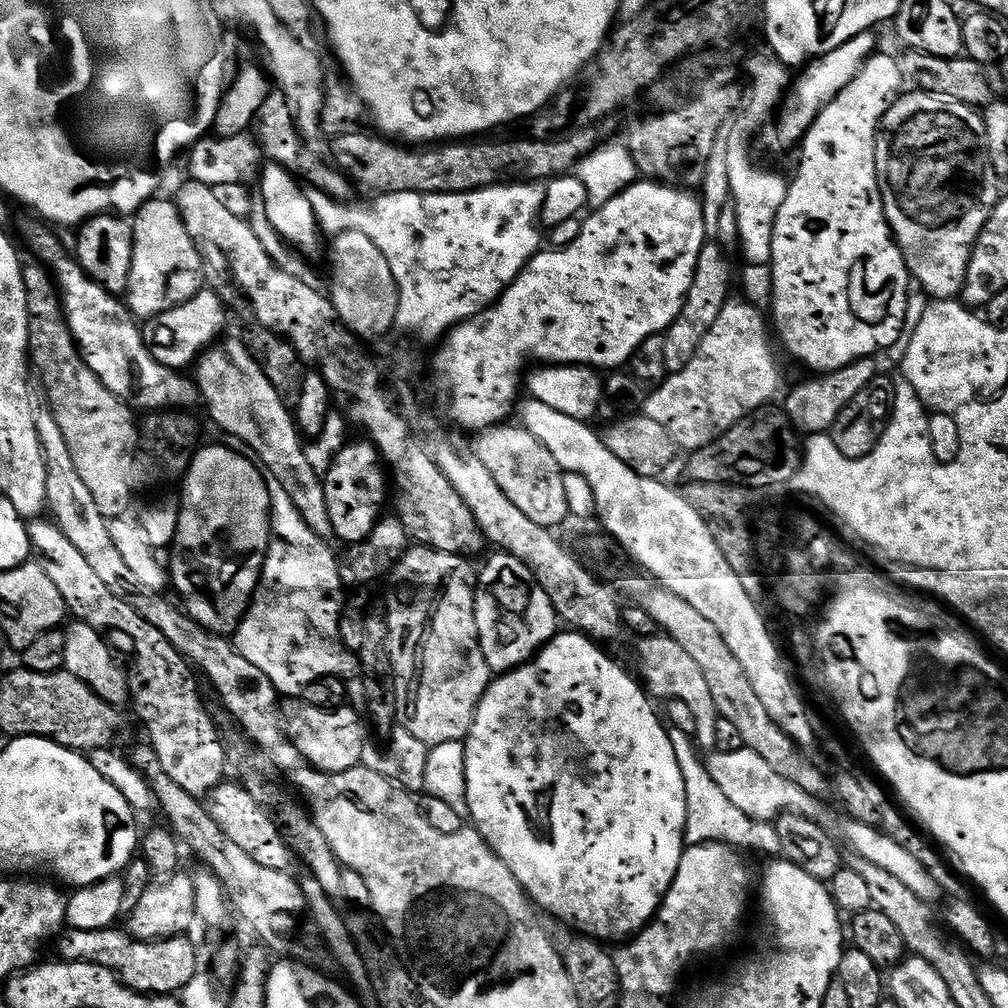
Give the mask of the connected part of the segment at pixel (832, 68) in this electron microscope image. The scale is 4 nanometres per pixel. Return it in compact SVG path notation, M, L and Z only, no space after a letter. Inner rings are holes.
M875 31L863 32L850 42L846 42L838 50L820 57L819 60L811 61L799 73L800 77L796 80L796 85L791 85L792 97L783 101L779 109L780 125L776 128L776 140L780 144L792 144L803 141L804 135L808 133L808 127L818 118L821 110L830 103L862 70L862 66L877 51ZM804 72L804 73L803 73ZM788 100L788 101L787 101ZM784 108L784 109L783 109Z

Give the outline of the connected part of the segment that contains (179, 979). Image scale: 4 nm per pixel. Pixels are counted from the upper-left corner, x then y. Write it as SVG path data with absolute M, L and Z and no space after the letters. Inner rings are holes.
M113 926L102 930L74 928L65 931L58 943L65 961L85 960L106 966L118 973L120 981L135 992L144 992L147 996L170 996L183 993L190 978L201 971L196 948L188 939L187 935L182 935L169 940L138 940L123 927Z

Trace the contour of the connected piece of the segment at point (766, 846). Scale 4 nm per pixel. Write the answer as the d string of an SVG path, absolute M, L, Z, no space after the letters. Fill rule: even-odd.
M701 778L701 780L686 779L684 842L688 846L729 844L731 848L737 850L749 848L752 852L761 852L762 855L768 856L767 858L776 858L782 853L782 842L778 839L775 827L771 823L755 820L742 814L742 810L738 810L738 806L734 806L734 802L730 802L730 798L726 798L726 794L722 794L718 782L707 778Z

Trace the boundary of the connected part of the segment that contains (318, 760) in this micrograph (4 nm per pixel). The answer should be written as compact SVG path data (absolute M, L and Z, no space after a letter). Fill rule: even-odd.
M292 698L282 708L284 731L292 739L292 744L298 746L300 753L308 757L308 761L318 770L341 772L359 768L362 764L366 739L364 739L364 724L355 711L359 712L352 706L319 708L304 703L303 699Z

